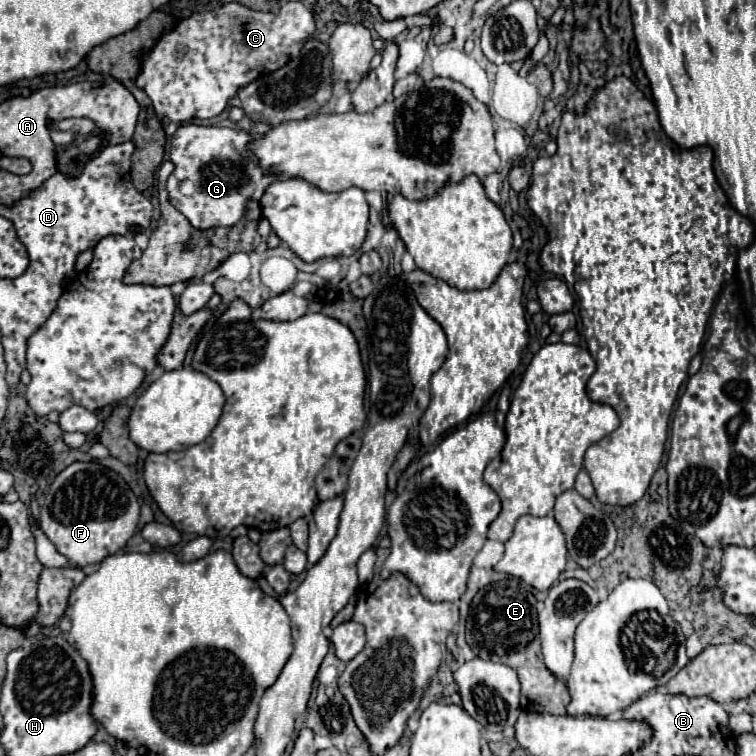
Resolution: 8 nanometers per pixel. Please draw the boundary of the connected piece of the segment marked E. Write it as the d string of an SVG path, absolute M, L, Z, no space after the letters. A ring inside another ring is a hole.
M506 578L484 586L470 604L470 616L466 620L466 642L472 652L482 660L492 660L498 664L506 664L516 670L520 684L522 684L522 708L530 712L548 712L548 714L566 714L566 706L570 704L570 692L562 678L554 676L544 660L542 660L542 646L538 636L538 616L536 616L536 598L530 592L532 588L522 582L520 578Z

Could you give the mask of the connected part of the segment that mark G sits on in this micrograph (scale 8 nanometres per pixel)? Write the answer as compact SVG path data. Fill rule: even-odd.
M184 124L172 136L170 160L174 162L174 172L168 180L170 204L182 212L190 224L198 230L208 230L216 226L234 226L246 202L260 200L262 192L270 182L276 180L274 174L264 176L256 156L246 150L246 144L252 140L252 134L244 130L218 128L218 126L196 126ZM190 180L188 190L182 182Z

